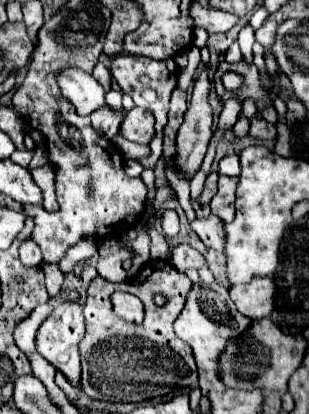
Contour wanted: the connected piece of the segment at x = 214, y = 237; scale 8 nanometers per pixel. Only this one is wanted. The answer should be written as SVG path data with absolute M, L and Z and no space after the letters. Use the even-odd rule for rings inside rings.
M211 214L207 218L195 218L193 222L189 222L189 226L201 238L201 242L205 246L215 248L217 252L221 252L221 246L225 242L225 238L221 238L221 230L223 230L221 218L217 218L215 214Z

